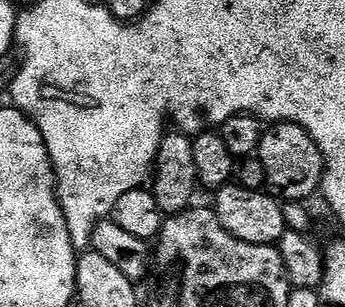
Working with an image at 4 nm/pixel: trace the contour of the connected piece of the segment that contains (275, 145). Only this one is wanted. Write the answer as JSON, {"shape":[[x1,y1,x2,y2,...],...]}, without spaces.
{"shape":[[291,122,270,123,259,142,256,159,261,160,261,172,265,175,264,187,272,195,285,202,309,202,318,195,325,173,325,159,311,134,303,126]]}

